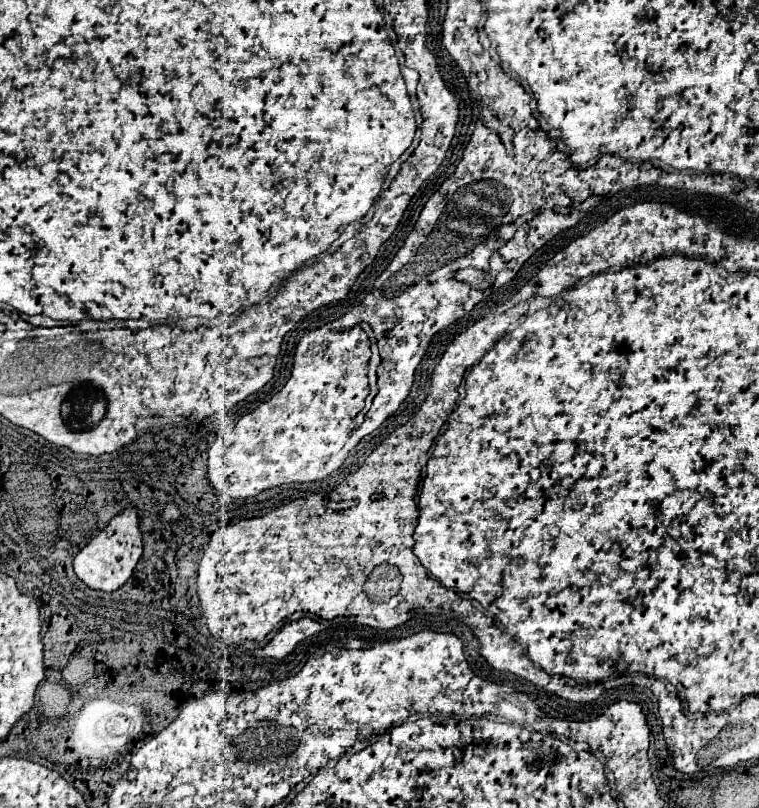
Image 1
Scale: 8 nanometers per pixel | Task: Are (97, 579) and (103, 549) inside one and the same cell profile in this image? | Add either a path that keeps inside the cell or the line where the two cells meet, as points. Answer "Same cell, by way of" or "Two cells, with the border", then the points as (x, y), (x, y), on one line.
Same cell, by way of (96, 564)

